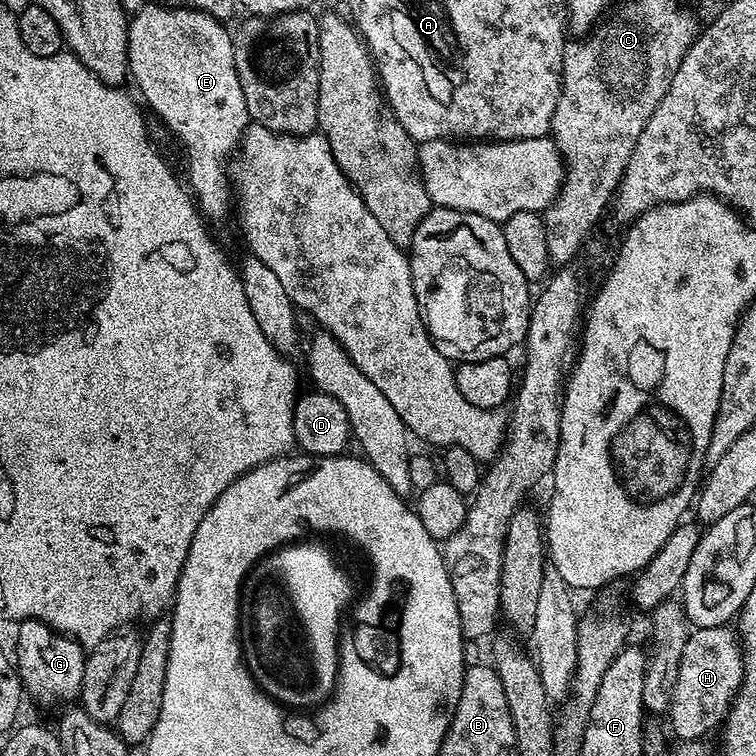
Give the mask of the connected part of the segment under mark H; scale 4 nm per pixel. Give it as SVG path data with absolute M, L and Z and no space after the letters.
M731 627L696 628L684 647L676 685L672 691L672 705L666 713L672 719L672 732L677 741L704 740L707 732L723 725L736 692L744 677L744 654L741 641Z

